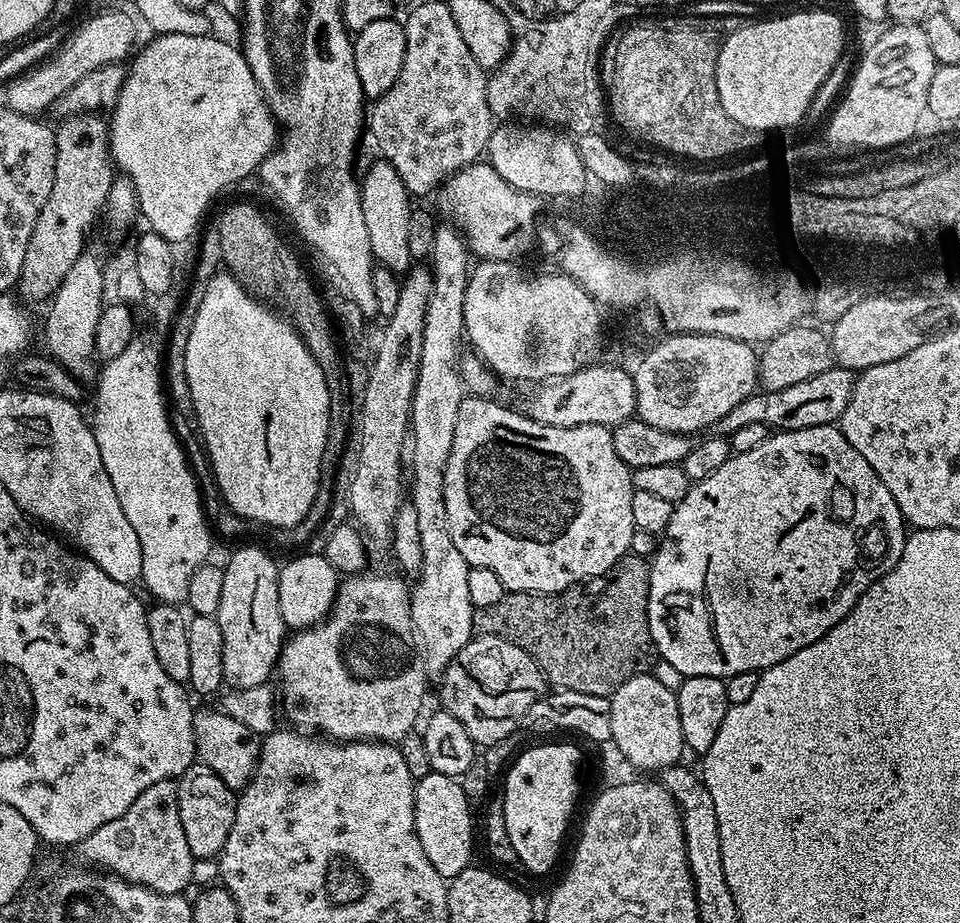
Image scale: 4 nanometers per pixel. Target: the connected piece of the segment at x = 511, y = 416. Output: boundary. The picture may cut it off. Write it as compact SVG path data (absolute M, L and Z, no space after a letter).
M465 395L461 404L458 406L457 421L454 425L453 446L450 448L449 460L446 462L445 470L445 498L446 498L446 518L450 522L450 538L454 538L454 546L458 546L458 554L462 554L462 558L466 558L469 568L477 568L483 566L485 570L494 570L494 574L498 574L498 578L502 578L502 586L510 592L539 592L547 594L550 592L561 592L564 588L568 588L572 584L579 584L581 580L588 580L592 576L602 574L606 570L610 570L610 566L614 566L614 562L618 562L624 556L629 555L632 547L632 539L637 530L634 522L633 503L634 503L634 487L632 483L633 469L626 466L626 462L622 462L622 458L618 458L618 453L614 450L614 438L612 437L612 428L606 426L598 426L591 424L590 426L570 426L569 428L559 428L558 426L546 426L537 420L531 420L523 411L515 412L512 408L507 408L504 404L499 404L499 399L489 398L486 396Z

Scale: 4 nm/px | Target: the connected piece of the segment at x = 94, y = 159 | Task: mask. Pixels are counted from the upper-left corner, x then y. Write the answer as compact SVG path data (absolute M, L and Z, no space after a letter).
M85 114L69 116L61 119L59 123L60 128L58 124L55 129L54 186L50 189L50 198L46 198L46 206L42 206L42 210L38 210L38 222L34 222L34 231L30 234L29 244L26 245L26 258L22 258L18 296L24 302L29 302L28 300L51 301L58 286L62 286L62 278L66 278L70 266L74 266L74 262L78 262L78 258L84 253L86 241L89 239L89 237L87 238L88 231L91 230L92 223L96 219L101 219L114 179L112 152L108 148L109 121L100 114Z

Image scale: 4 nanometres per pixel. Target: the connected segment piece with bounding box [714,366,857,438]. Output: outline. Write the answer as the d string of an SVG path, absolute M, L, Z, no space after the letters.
M833 366L822 370L822 374L814 374L814 378L805 378L794 386L786 386L786 390L766 392L757 390L748 396L730 414L726 414L714 428L721 436L732 437L734 430L742 426L750 426L753 422L762 422L769 430L789 432L790 430L806 430L810 426L826 426L836 424L840 415L846 410L846 402L850 402L850 394L856 385L857 373L849 368Z

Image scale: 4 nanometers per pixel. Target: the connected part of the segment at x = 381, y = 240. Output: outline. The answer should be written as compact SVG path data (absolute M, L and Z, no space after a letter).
M376 158L369 166L368 173L362 176L360 201L362 218L366 218L366 234L370 234L373 261L379 267L389 268L391 272L407 273L414 264L410 254L410 214L414 200L408 195L402 178L398 178L398 170L394 170L388 160Z

